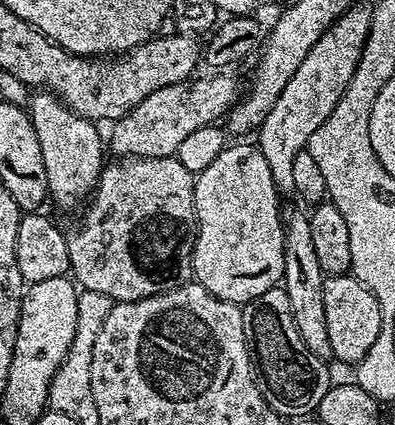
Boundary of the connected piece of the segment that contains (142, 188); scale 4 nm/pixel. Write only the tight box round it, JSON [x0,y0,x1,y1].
[67,156,198,302]

